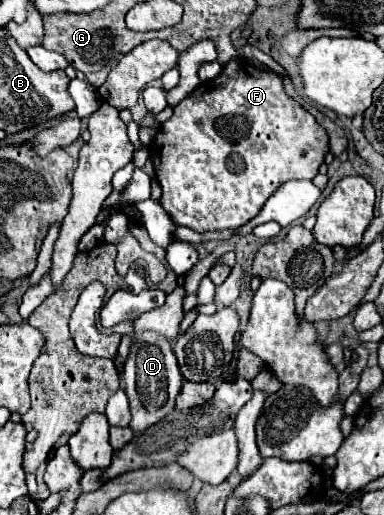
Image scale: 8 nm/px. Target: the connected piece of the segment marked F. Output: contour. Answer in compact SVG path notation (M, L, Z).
M246 58L230 60L214 80L202 82L184 98L174 108L172 118L158 128L158 134L150 144L156 178L162 186L160 204L178 226L188 226L196 232L238 228L250 222L280 184L292 178L312 180L328 150L328 132L310 112L284 92L282 78L252 66Z

